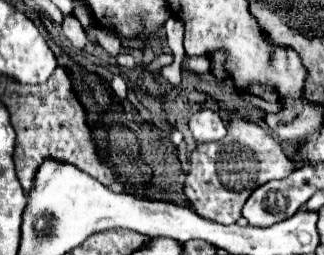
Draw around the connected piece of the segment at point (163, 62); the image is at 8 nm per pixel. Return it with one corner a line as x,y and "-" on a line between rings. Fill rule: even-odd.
162,54
156,56
154,60
146,66
146,71
152,73
159,73
160,69
173,62
174,56
172,54

